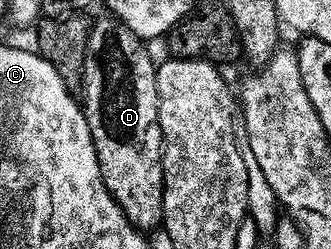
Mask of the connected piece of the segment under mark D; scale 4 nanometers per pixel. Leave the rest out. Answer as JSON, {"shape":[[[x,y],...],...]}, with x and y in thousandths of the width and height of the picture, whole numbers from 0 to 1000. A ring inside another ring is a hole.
{"shape":[[[344,64],[320,68],[281,88],[263,141],[263,221],[251,233],[248,341],[248,357],[263,361],[263,398],[248,398],[245,410],[251,462],[263,470],[269,530],[293,610],[293,659],[305,691],[305,723],[317,739],[317,755],[335,775],[341,803],[366,835],[366,851],[378,851],[378,867],[402,896],[411,924],[447,932],[444,924],[459,920],[456,928],[465,928],[492,888],[492,534],[480,494],[480,406],[474,402],[474,321],[468,317],[474,249],[471,237],[456,237],[453,209],[432,189],[441,185],[435,157],[417,153],[402,129],[390,129],[390,112],[378,112],[378,96],[366,96]]]}

